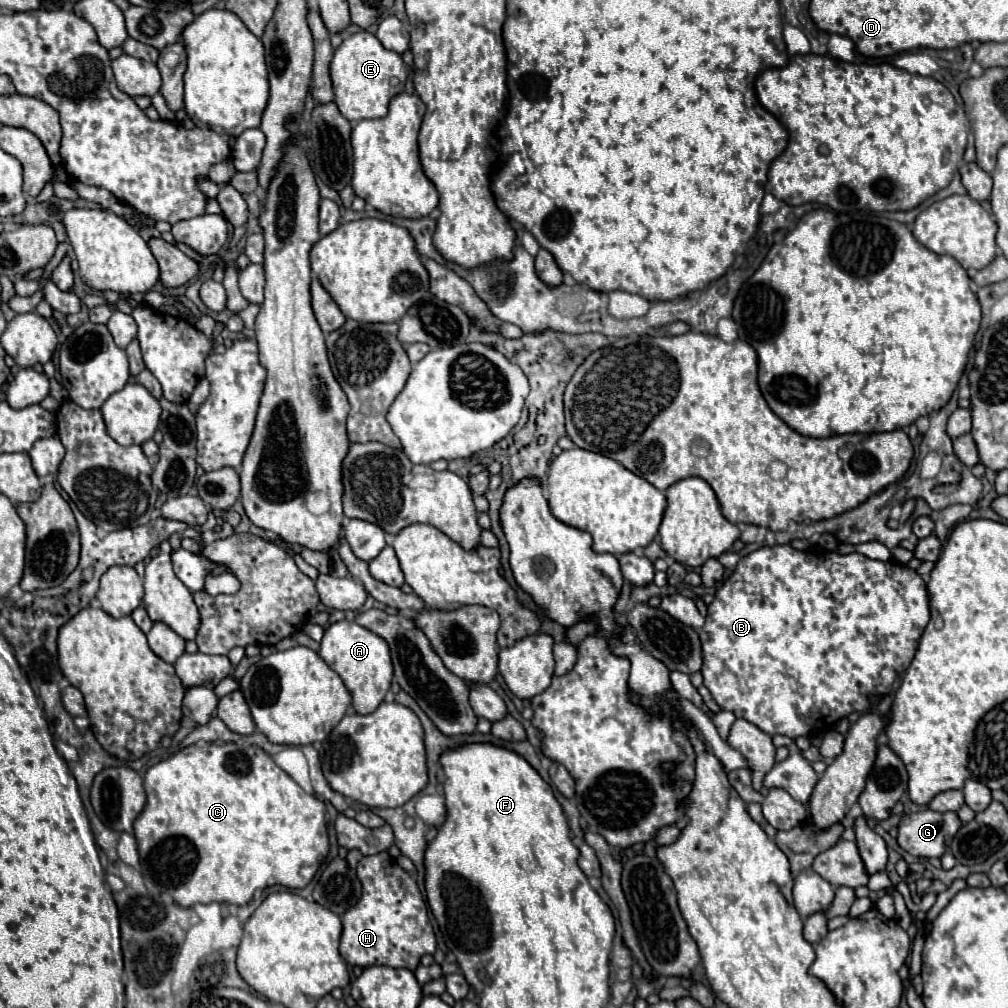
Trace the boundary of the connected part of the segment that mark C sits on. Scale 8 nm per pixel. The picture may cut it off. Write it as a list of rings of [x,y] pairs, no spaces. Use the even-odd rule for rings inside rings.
[[[195,743],[149,767],[143,781],[147,805],[133,825],[141,873],[147,889],[167,893],[181,907],[213,901],[245,905],[255,889],[269,885],[303,889],[329,853],[325,803],[301,789],[259,747]]]

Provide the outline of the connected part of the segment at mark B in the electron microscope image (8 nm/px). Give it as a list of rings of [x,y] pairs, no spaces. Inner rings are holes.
[[[775,545],[775,547],[761,547],[749,555],[745,555],[739,563],[733,575],[717,589],[713,603],[707,607],[705,625],[699,633],[703,643],[703,685],[711,691],[715,703],[723,711],[731,711],[739,719],[747,719],[749,723],[757,725],[761,731],[769,735],[787,735],[791,739],[795,737],[809,737],[813,733],[827,733],[835,729],[835,723],[849,713],[867,711],[869,695],[889,695],[893,689],[893,683],[897,675],[901,675],[907,665],[911,663],[921,633],[929,623],[929,593],[925,587],[925,581],[921,575],[907,567],[907,565],[895,565],[895,561],[875,561],[859,553],[827,553],[827,557],[797,551],[791,545]]]

